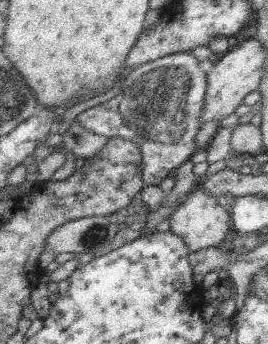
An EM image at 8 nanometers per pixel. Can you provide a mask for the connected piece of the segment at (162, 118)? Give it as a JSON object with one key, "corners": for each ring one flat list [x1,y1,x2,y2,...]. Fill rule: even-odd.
{"corners":[[180,51,169,55,162,55,150,62,142,63,133,68,129,77,124,79,120,92,103,103,88,108,75,117,81,127,100,136,108,138,123,138,133,142,140,151,142,167,141,180,144,186,155,185,167,178,171,170,186,163,197,151,194,137,201,123,198,120,200,107,206,90,206,64,197,60,190,51]]}

